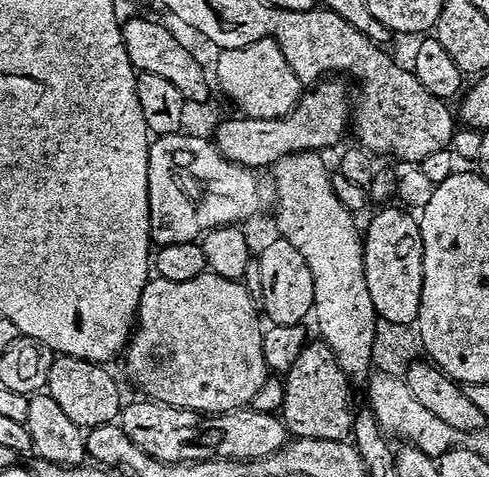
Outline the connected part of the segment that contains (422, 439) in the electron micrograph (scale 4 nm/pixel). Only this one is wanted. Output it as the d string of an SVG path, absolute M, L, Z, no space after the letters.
M371 375L368 380L369 386L368 407L374 412L375 420L383 433L391 437L399 436L402 442L409 442L413 447L419 448L424 454L433 458L443 456L450 448L463 443L463 433L452 430L452 426L440 422L436 414L424 410L424 406L420 406L420 402L412 398L408 386L397 375Z

